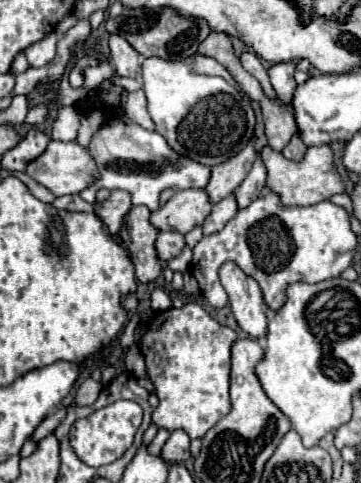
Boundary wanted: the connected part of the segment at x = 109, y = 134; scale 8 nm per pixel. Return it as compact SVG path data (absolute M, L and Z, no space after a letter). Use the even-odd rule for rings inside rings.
M119 115L107 121L89 143L89 151L99 165L101 177L97 183L87 187L81 197L93 203L95 193L105 187L109 191L123 189L131 195L133 205L147 205L151 211L159 207L159 195L163 189L191 189L191 187L205 187L211 177L211 169L201 165L189 157L181 157L177 151L169 149L165 137L157 131L147 131L141 125L133 123L127 115Z

